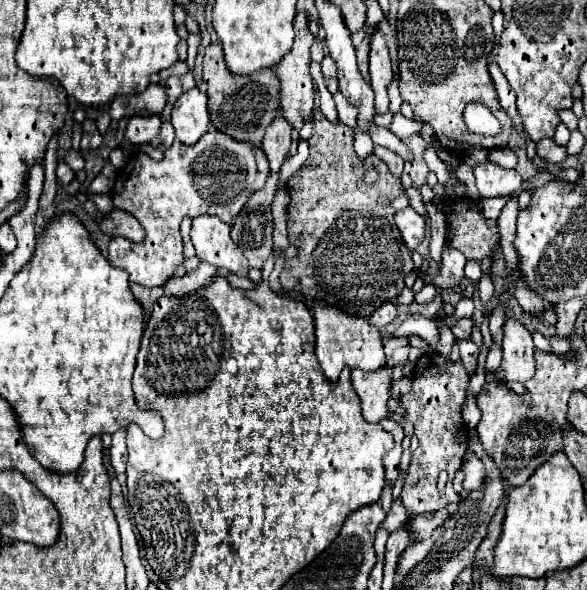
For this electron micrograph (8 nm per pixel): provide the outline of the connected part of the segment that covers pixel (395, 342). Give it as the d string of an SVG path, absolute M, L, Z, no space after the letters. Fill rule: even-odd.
M383 334L383 346L385 346L385 354L387 354L387 358L391 358L393 356L393 352L397 350L397 348L401 348L401 346L407 346L409 342L407 342L407 338L391 338L389 334Z

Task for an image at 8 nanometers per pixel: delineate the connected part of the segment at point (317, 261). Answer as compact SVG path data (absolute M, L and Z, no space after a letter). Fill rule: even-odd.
M319 110L313 118L313 132L309 138L309 160L297 174L293 174L287 182L287 192L291 196L291 204L287 210L287 234L289 242L299 248L299 254L283 264L279 280L285 290L299 292L307 296L307 300L323 300L327 306L339 308L349 316L369 318L383 302L397 298L403 290L403 280L413 268L411 252L403 244L399 230L395 228L391 208L391 200L403 194L401 180L395 178L387 164L377 156L359 162L353 150L353 128L343 124L331 124ZM365 170L379 170L379 180L375 184L365 184Z

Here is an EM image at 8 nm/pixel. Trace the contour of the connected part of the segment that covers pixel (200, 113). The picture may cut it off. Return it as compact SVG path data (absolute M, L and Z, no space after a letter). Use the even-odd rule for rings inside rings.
M199 88L181 94L173 104L171 124L181 144L195 144L209 130L207 94Z

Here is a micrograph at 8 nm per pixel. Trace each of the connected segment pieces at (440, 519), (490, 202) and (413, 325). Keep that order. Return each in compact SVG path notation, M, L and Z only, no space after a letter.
M446 508L439 509L434 513L417 516L410 524L411 538L421 541L431 537L432 533L440 527L450 516Z
M509 195L496 198L481 198L479 204L482 207L485 218L497 220L508 200Z
M409 316L393 333L395 337L408 337L409 335L418 335L425 338L431 350L435 350L439 342L439 330L433 320L427 320L423 316Z

